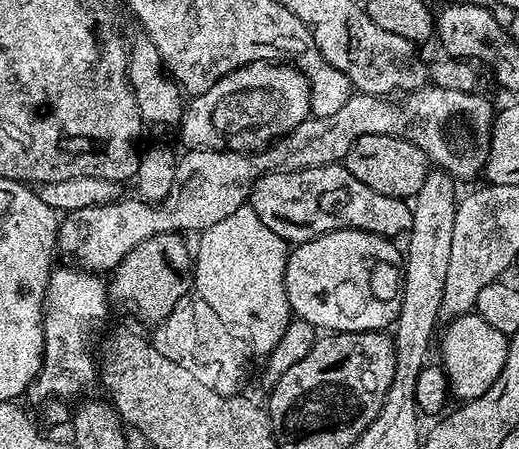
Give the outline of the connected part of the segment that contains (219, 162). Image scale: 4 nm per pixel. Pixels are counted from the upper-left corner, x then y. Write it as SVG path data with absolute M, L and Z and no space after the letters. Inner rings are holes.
M432 84L414 89L401 99L355 92L340 111L302 121L290 133L273 142L272 147L261 152L249 155L211 149L183 152L183 157L181 154L177 158L176 179L166 198L153 203L123 199L111 205L84 207L75 213L67 213L58 226L58 249L75 257L81 268L105 274L114 270L124 255L144 243L144 239L152 239L161 233L186 235L189 229L201 231L212 227L212 223L220 223L220 219L232 215L232 211L249 202L255 181L265 173L345 162L346 152L360 135L392 135L408 139L408 143L422 148L431 166L443 169L459 182L470 181L486 168L490 132L494 129L496 116L496 109L490 106L489 99L480 94L478 91L448 91Z

